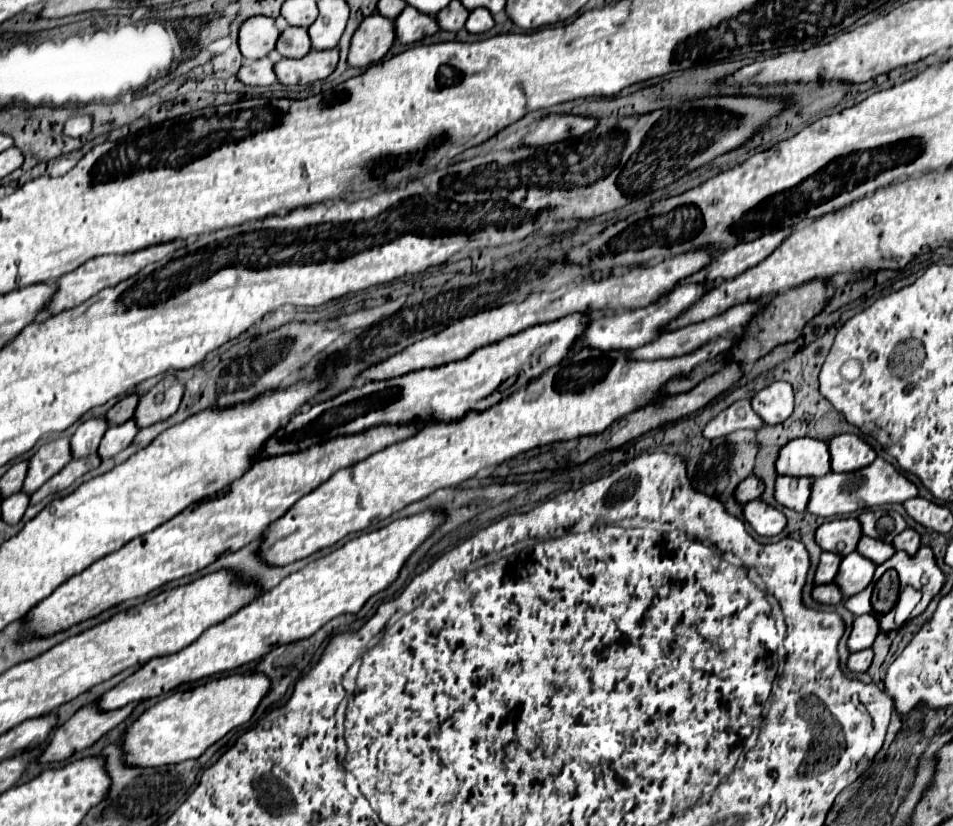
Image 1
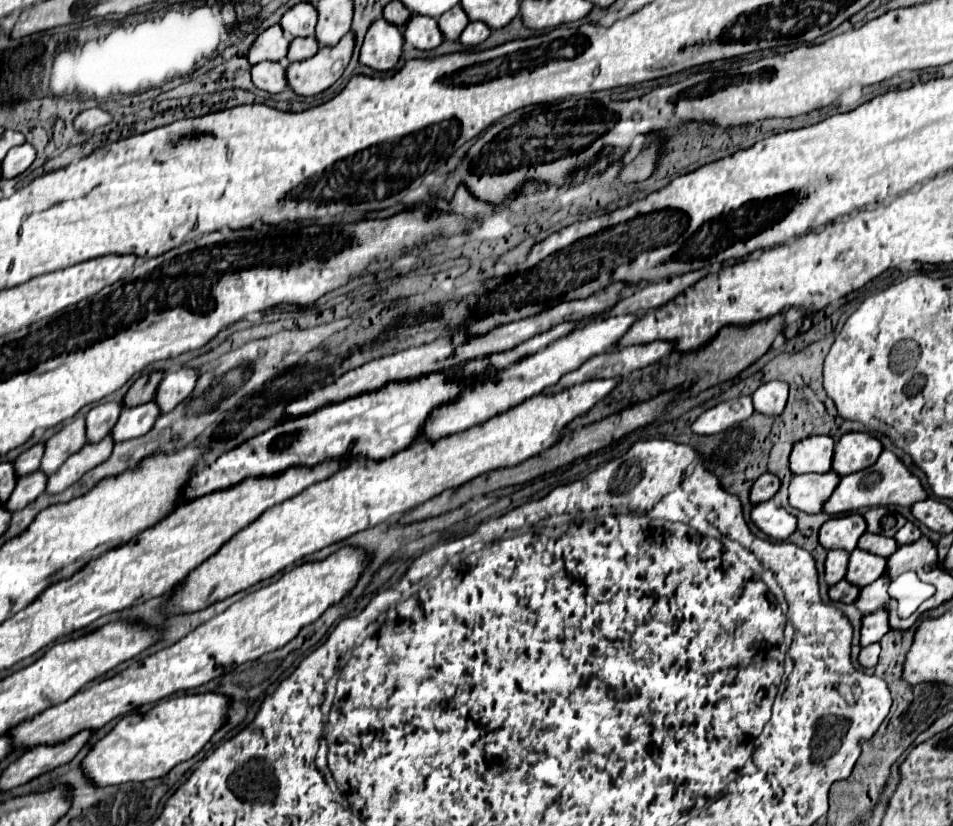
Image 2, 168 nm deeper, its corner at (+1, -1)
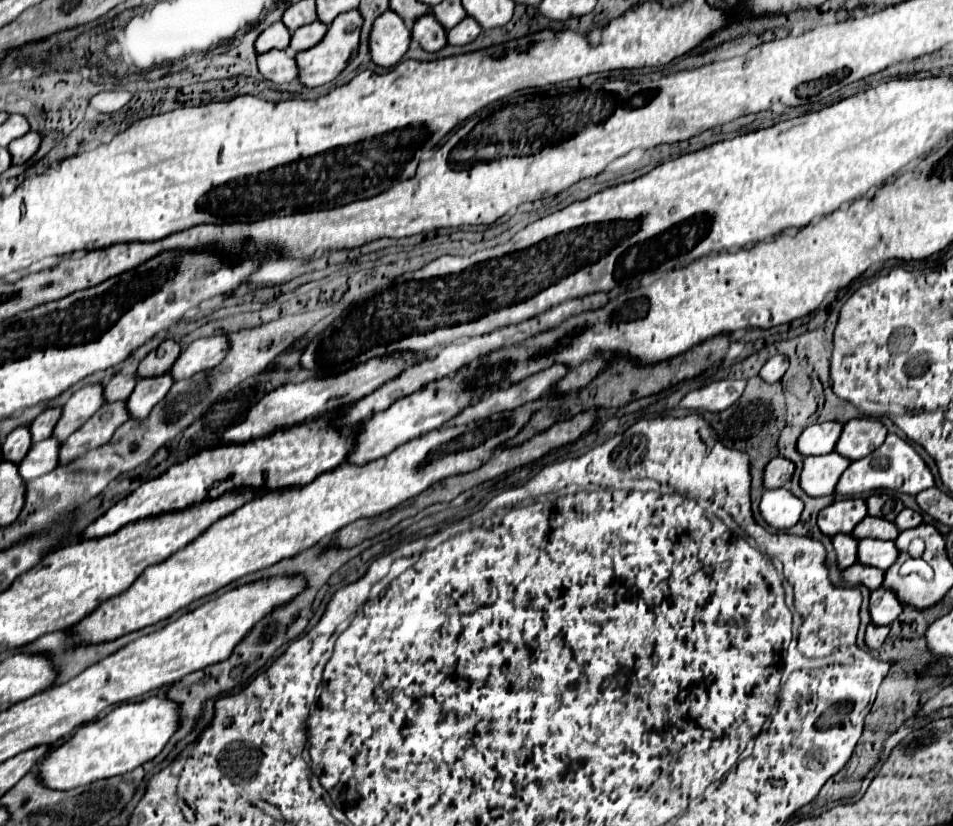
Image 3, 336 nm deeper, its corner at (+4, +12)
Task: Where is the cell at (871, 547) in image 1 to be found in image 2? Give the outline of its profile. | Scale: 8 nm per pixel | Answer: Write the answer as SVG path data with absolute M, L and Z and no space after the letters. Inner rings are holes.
M864 532L862 534L862 540L858 542L858 548L860 550L866 550L870 554L876 554L876 556L882 556L882 558L888 558L896 552L898 544L894 538L886 538L886 536L878 536L878 534L870 534L870 532Z

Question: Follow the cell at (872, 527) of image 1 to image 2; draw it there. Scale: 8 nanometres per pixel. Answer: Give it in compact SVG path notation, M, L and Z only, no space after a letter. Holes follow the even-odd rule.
M876 506L870 508L864 515L864 519L867 523L867 531L880 534L882 532L882 526L880 526L880 520L888 514L887 508L883 506Z

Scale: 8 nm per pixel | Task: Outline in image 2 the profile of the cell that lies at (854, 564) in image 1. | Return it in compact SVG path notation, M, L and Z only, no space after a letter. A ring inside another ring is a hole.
M856 548L850 554L850 562L848 562L848 572L846 572L846 580L854 586L868 586L870 582L874 582L878 576L882 576L882 570L886 566L886 558L878 558L874 554L868 554L860 548Z

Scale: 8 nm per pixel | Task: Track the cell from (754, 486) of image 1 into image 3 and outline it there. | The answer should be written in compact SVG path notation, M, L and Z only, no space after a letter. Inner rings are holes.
M775 457L765 467L763 483L767 489L777 489L783 487L787 481L791 481L793 473L795 473L795 463L791 463L785 457Z

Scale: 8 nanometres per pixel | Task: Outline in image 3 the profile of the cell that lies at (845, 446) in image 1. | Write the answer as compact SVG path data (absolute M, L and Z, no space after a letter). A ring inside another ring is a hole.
M867 417L851 419L849 423L845 423L843 435L839 437L835 451L851 461L857 461L867 453L873 453L877 447L881 447L885 437L887 427L881 421Z

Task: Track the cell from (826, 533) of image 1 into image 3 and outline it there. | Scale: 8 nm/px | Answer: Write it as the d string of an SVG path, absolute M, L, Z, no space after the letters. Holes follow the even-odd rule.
M841 499L819 511L819 529L833 537L837 533L851 533L855 525L867 515L865 499Z

